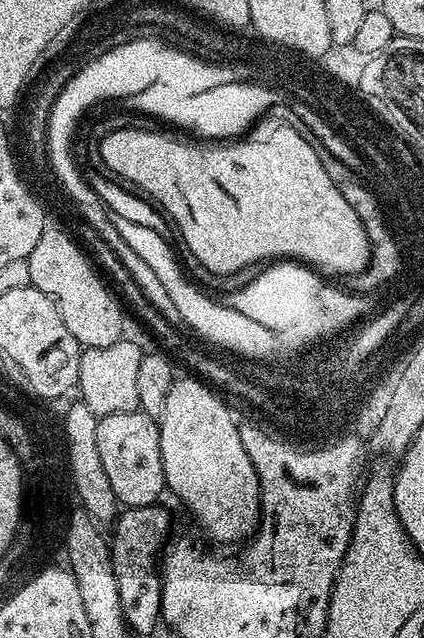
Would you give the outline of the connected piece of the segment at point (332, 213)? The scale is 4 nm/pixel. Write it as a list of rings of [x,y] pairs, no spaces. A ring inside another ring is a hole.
[[[262,118],[257,120],[244,135],[232,142],[197,143],[201,144],[188,144],[185,140],[176,140],[175,137],[164,136],[161,132],[144,132],[141,128],[117,128],[102,138],[101,160],[106,164],[104,167],[114,177],[120,178],[126,185],[132,186],[142,193],[145,191],[151,199],[158,200],[162,204],[160,207],[163,209],[164,215],[168,217],[174,229],[179,233],[181,243],[189,247],[191,254],[195,254],[198,265],[202,269],[206,268],[207,271],[214,272],[217,276],[229,276],[232,272],[241,272],[244,268],[251,267],[252,264],[261,266],[266,262],[296,262],[295,260],[302,260],[305,263],[302,265],[308,266],[310,269],[320,270],[325,274],[330,272],[331,275],[341,276],[341,278],[348,278],[357,273],[365,272],[370,260],[370,246],[363,222],[359,222],[359,211],[356,207],[353,208],[352,202],[341,193],[344,191],[339,185],[327,176],[323,164],[319,160],[319,155],[307,141],[299,136],[299,131],[282,123],[279,125],[270,124],[266,118]]]

